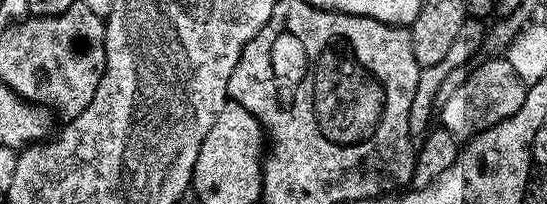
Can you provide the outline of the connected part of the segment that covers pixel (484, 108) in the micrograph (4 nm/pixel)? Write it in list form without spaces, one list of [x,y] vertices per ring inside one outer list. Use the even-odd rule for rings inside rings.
[[[486,59],[483,62],[483,65],[475,64],[467,72],[464,83],[456,87],[448,103],[440,107],[441,128],[446,129],[453,137],[459,139],[474,137],[483,129],[489,129],[491,125],[498,125],[516,115],[516,111],[520,111],[524,103],[528,87],[522,82],[520,75],[512,71],[512,63],[505,59]]]

